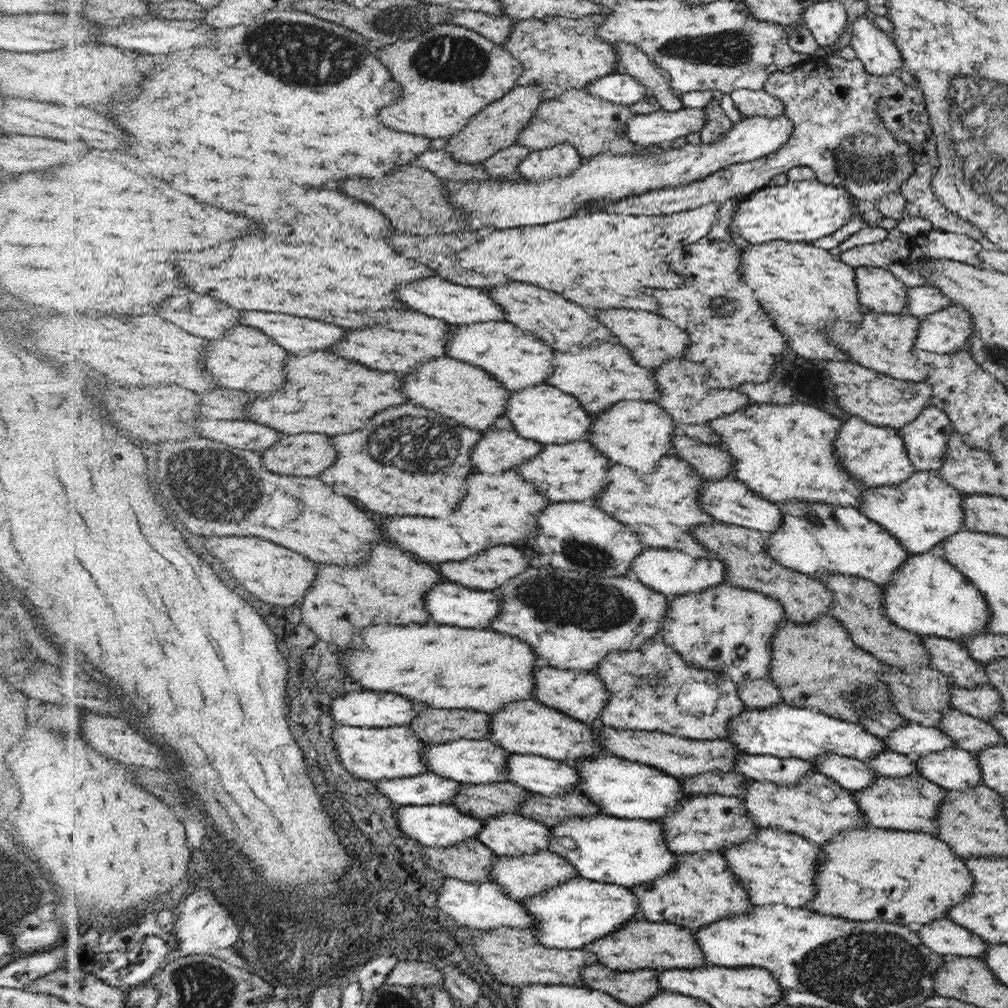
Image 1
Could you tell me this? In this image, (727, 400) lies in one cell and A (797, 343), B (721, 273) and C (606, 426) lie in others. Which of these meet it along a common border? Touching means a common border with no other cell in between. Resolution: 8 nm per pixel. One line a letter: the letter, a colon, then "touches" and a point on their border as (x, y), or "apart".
A: apart
B: touches (707, 374)
C: touches (668, 413)

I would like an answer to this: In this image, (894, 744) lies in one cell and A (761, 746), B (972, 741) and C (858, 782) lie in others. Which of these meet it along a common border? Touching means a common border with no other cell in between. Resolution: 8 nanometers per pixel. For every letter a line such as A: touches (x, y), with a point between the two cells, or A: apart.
A: touches (884, 742)
B: touches (946, 734)
C: apart

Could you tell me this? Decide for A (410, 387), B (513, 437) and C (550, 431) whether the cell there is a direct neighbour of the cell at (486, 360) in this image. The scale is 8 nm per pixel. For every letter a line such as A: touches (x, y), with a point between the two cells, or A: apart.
A: touches (481, 369)
B: apart
C: touches (528, 386)

